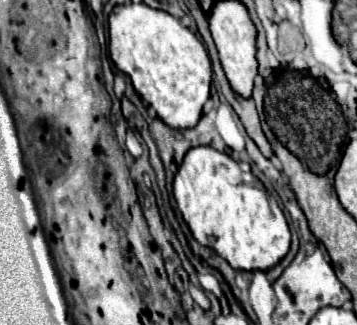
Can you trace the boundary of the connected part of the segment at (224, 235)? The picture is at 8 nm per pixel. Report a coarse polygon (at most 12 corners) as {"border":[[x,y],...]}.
{"border":[[188,150],[172,190],[194,238],[236,270],[290,248],[278,202],[238,162]]}

